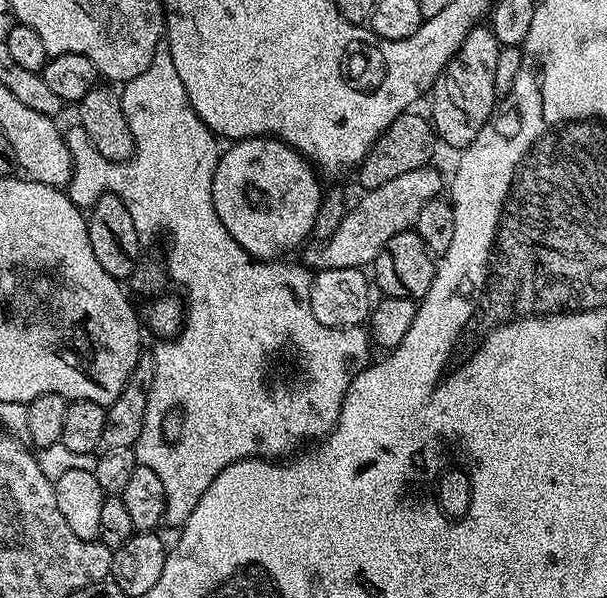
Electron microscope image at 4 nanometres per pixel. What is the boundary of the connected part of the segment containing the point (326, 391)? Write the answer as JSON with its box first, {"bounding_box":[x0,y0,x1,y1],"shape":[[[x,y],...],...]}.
{"bounding_box":[66,41,370,528],"shape":[[[160,41],[154,52],[154,60],[150,60],[150,68],[146,68],[146,72],[142,72],[142,76],[134,76],[134,80],[123,83],[120,90],[120,103],[122,104],[122,112],[126,116],[126,124],[134,136],[135,154],[126,162],[106,160],[106,156],[102,156],[102,152],[98,152],[98,148],[94,148],[90,136],[86,136],[84,129],[78,124],[73,125],[73,130],[69,129],[66,134],[73,165],[72,179],[68,181],[66,193],[72,199],[72,203],[81,208],[91,208],[103,194],[118,196],[122,200],[122,204],[126,204],[126,212],[130,212],[130,220],[134,220],[134,228],[139,232],[141,239],[156,238],[159,234],[165,234],[168,237],[166,271],[171,285],[173,287],[175,285],[181,286],[184,289],[184,294],[182,293],[183,301],[186,303],[184,324],[180,327],[180,332],[175,338],[161,341],[160,347],[152,354],[152,359],[156,365],[154,384],[148,393],[146,420],[142,424],[142,436],[138,436],[134,449],[137,463],[146,468],[154,468],[158,480],[162,480],[162,488],[166,488],[164,522],[167,525],[180,528],[190,516],[190,512],[194,512],[198,500],[202,500],[206,488],[210,488],[210,484],[216,479],[218,472],[222,472],[230,464],[241,462],[247,458],[283,459],[285,455],[295,451],[301,444],[323,439],[336,427],[336,421],[342,408],[342,400],[349,384],[352,383],[358,372],[362,372],[365,366],[369,365],[370,335],[364,326],[330,328],[326,324],[318,324],[318,320],[314,320],[314,312],[310,308],[313,271],[303,264],[295,266],[292,262],[284,262],[288,260],[257,260],[252,258],[238,245],[234,236],[230,236],[230,232],[226,232],[222,220],[218,220],[218,212],[214,212],[214,204],[212,203],[212,181],[222,153],[222,146],[212,129],[200,119],[198,112],[190,104],[190,100],[186,96],[186,88],[182,88],[182,79],[174,68],[174,60],[170,56],[167,41]]]}

